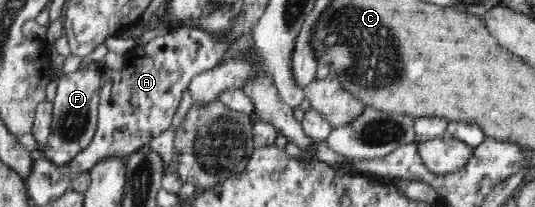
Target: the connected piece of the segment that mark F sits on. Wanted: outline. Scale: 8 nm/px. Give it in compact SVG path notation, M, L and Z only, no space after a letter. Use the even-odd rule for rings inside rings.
M96 68L78 69L56 81L56 96L53 100L51 134L43 143L44 155L54 164L68 164L95 136L99 115L100 78L103 71Z

